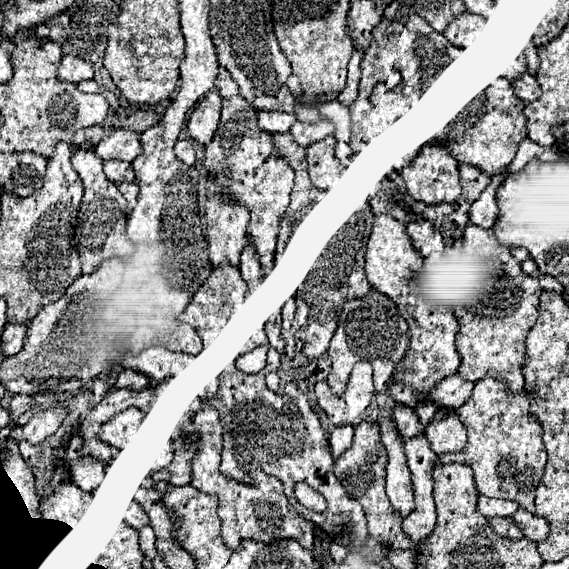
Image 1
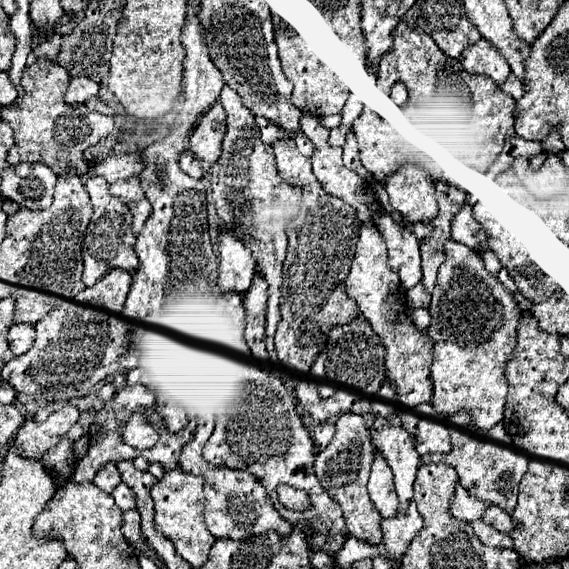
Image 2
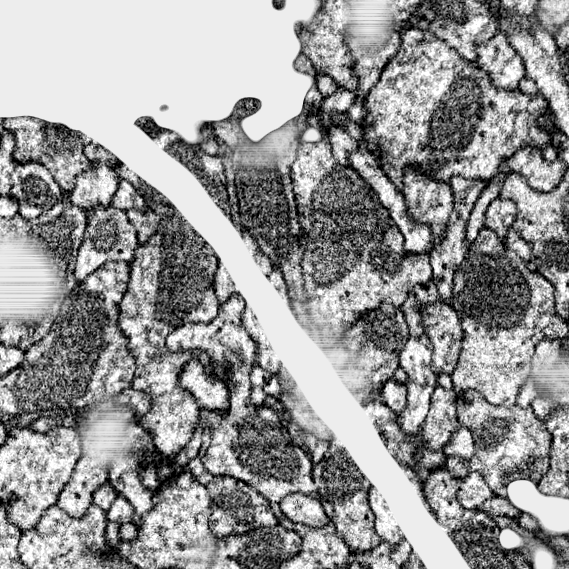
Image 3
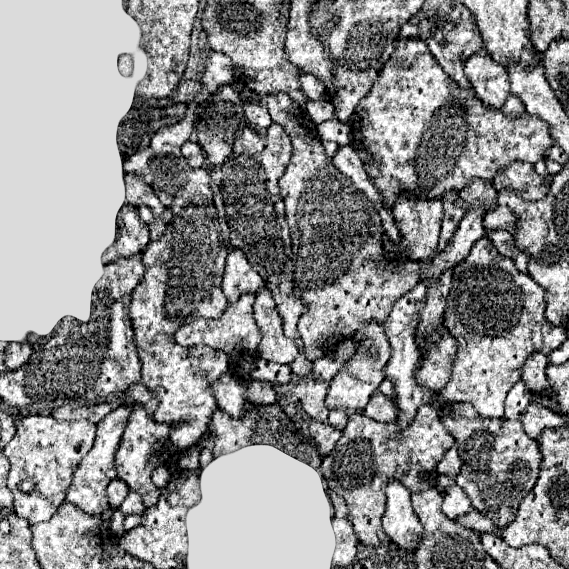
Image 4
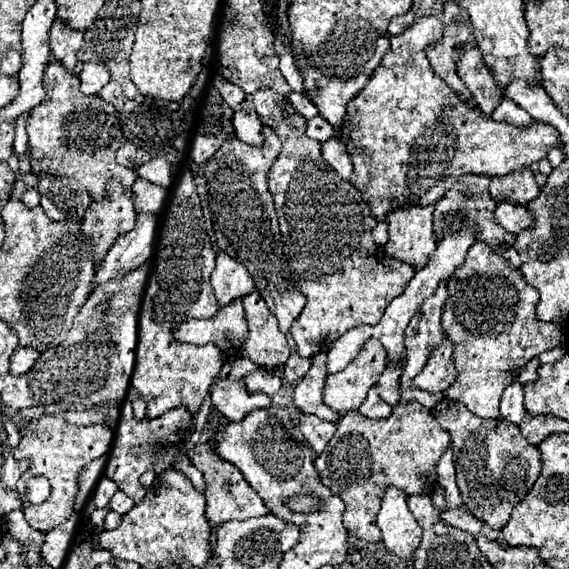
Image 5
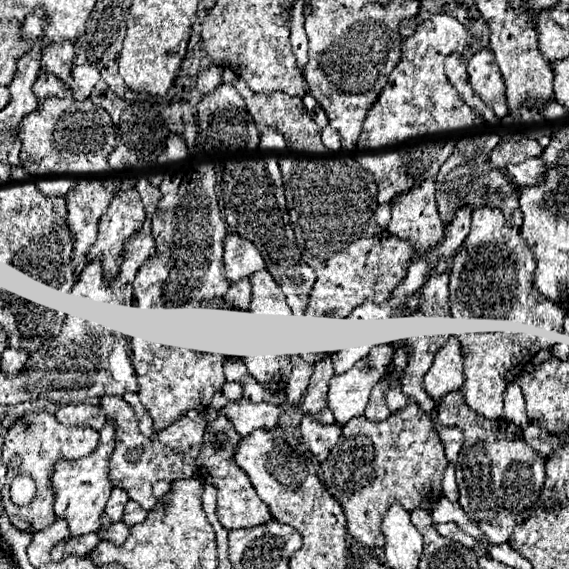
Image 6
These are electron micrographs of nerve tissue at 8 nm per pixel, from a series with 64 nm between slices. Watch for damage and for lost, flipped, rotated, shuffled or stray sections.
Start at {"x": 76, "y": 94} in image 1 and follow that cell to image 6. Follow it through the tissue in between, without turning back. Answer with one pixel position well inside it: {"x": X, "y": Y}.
{"x": 69, "y": 139}

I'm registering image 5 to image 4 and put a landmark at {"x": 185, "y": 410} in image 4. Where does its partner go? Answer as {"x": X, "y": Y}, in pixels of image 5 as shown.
{"x": 175, "y": 407}

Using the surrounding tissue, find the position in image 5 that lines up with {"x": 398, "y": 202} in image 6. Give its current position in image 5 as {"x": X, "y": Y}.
{"x": 393, "y": 227}

